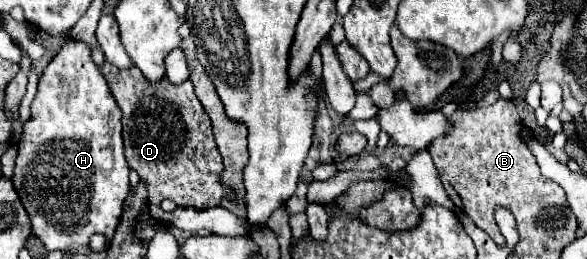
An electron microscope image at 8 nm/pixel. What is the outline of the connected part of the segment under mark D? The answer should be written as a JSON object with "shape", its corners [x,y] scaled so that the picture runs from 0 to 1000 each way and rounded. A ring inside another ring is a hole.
{"shape":[[[175,243],[175,297],[210,429],[210,544],[220,645],[237,668],[254,737],[254,784],[271,792],[278,768],[298,776],[305,799],[356,807],[370,799],[380,761],[397,761],[394,737],[373,714],[380,614],[359,506],[359,459],[329,351],[329,320],[295,328],[284,305],[257,336],[233,259],[199,266]]]}

